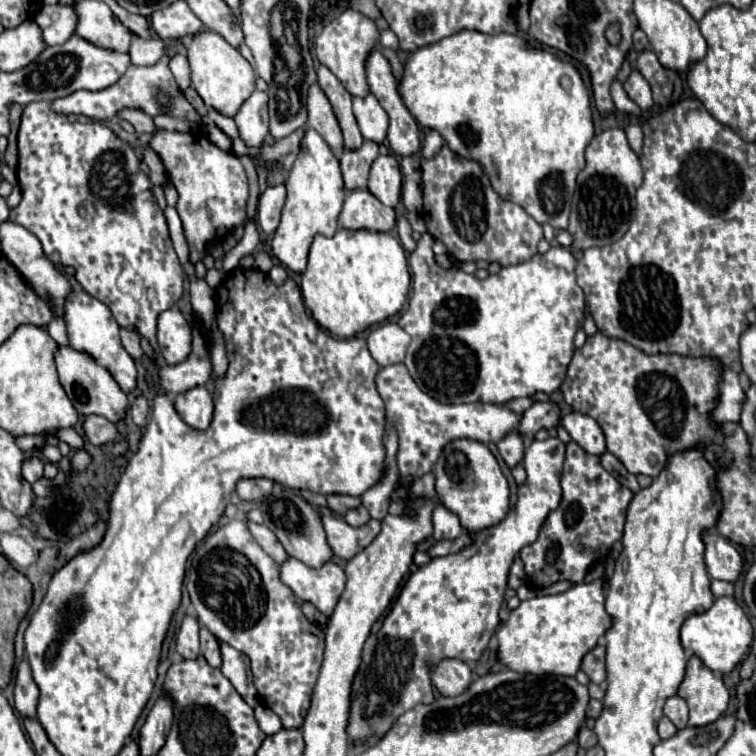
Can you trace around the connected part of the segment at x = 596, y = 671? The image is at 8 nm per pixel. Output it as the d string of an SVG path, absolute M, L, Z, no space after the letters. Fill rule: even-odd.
M596 645L592 651L588 651L582 659L582 671L590 677L592 683L604 683L606 679L606 665L604 665L604 647Z

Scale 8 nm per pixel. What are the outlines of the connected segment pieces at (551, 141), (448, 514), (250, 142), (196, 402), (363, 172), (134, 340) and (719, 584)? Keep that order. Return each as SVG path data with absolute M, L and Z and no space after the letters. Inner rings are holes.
M460 31L410 53L398 91L422 127L436 129L460 157L482 165L502 199L512 199L538 223L548 223L556 231L568 227L576 175L584 169L584 149L594 137L590 97L576 67L532 47L520 35Z
M438 505L434 509L432 521L434 521L434 539L436 541L454 539L462 533L462 525L460 525L458 517L452 511L448 511L444 505Z
M254 91L234 117L238 135L248 147L260 147L268 135L268 95Z
M194 387L174 399L178 415L194 429L206 429L212 421L212 395L206 387Z
M364 141L358 151L344 151L340 159L340 171L344 177L346 191L364 189L368 183L368 173L378 157L378 145L372 141Z
M120 329L120 341L124 345L124 349L130 353L132 359L140 359L142 357L142 349L140 349L140 337L136 331L132 329Z
M712 581L712 593L714 593L716 599L724 597L724 595L732 597L734 595L734 585L726 583L726 581Z

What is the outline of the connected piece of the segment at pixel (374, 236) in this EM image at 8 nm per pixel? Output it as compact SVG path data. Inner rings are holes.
M338 229L334 237L314 237L300 289L320 327L330 331L332 337L354 337L404 307L410 289L408 261L392 233Z

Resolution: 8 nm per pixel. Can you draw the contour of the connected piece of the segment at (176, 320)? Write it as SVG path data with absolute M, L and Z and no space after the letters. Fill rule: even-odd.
M172 307L158 317L158 345L168 365L182 363L190 353L192 333L184 315Z

